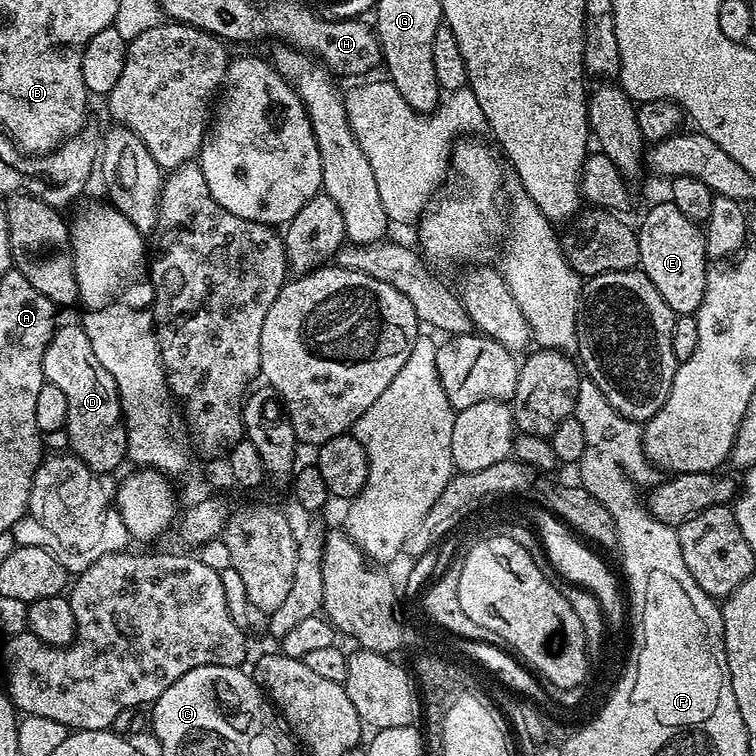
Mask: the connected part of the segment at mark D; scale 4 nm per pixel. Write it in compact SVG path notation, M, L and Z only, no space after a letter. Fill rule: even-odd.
M79 323L57 327L53 332L46 352L42 358L42 370L47 383L58 386L62 394L66 394L66 410L68 422L66 433L72 443L71 451L97 474L112 472L120 463L125 463L128 455L128 431L124 429L124 414L120 411L120 395L116 389L114 378L106 374L106 366L98 362L94 354L94 346L90 346L90 338L86 338L83 327Z

